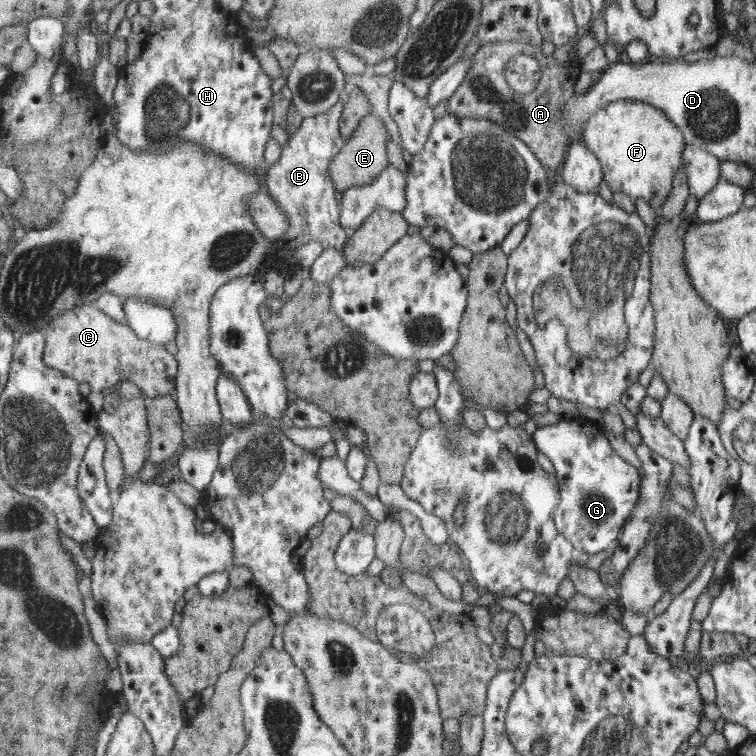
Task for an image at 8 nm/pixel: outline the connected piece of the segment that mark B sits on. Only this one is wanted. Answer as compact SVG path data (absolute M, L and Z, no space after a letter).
M345 99L340 100L333 108L330 108L326 113L318 114L317 116L310 116L305 119L295 134L289 135L286 145L283 147L283 156L279 162L275 162L269 170L267 170L264 177L265 191L273 198L273 201L279 205L287 214L289 219L289 230L285 236L275 240L270 244L269 250L271 253L267 254L267 260L263 262L261 268L277 266L285 269L291 269L290 260L287 257L281 255L281 258L275 258L279 255L279 242L287 242L285 244L288 252L294 252L298 250L302 244L311 243L312 241L318 241L325 249L336 248L342 250L348 240L349 234L346 233L346 229L343 228L340 221L340 215L342 214L342 208L339 208L339 200L337 200L337 190L331 176L330 166L331 162L335 160L335 156L339 155L339 152L343 151L343 147L348 143L348 136L342 135L341 122L344 121L345 116L343 114L343 104Z

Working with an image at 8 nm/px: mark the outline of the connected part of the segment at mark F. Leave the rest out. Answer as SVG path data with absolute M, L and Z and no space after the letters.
M642 100L613 101L590 118L582 137L586 145L599 158L599 163L603 166L604 178L612 192L622 192L632 199L642 198L655 210L662 207L674 188L675 175L679 173L685 147L678 125L669 120L666 112Z

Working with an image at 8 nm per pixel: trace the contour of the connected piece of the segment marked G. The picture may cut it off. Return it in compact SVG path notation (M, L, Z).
M559 420L536 429L532 437L553 464L560 482L562 500L554 514L558 531L574 544L576 553L593 555L612 548L640 499L643 476L639 470L613 450L599 424Z

